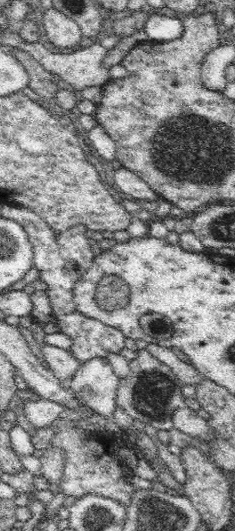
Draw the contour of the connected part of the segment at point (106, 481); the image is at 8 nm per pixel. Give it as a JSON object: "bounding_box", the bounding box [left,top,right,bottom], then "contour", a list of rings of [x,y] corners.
{"bounding_box":[50,417,138,507],"contour":[[[59,417],[53,424],[54,436],[50,440],[52,447],[57,447],[64,454],[63,473],[58,487],[54,488],[58,498],[102,495],[117,500],[122,507],[131,503],[138,490],[127,480],[132,477],[122,457],[118,457],[117,448],[124,447],[124,438],[110,432],[92,432],[82,429],[80,422]]]}

